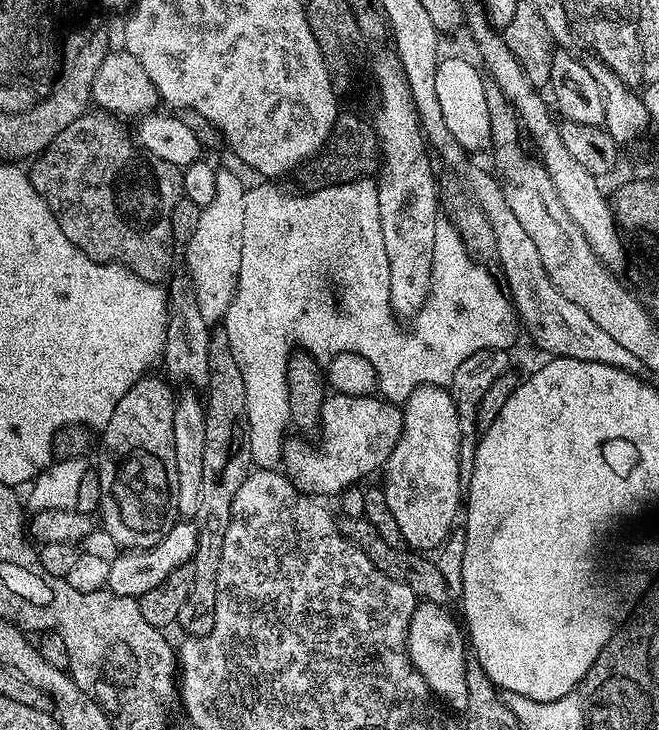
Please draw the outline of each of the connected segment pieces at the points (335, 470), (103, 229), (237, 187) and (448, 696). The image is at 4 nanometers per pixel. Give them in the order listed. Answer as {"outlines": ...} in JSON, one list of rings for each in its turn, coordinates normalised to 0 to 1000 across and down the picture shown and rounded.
{"outlines":[[[[517,537],[493,541],[489,567],[486,568],[486,590],[483,601],[486,608],[472,614],[466,608],[466,601],[439,601],[434,608],[434,629],[428,641],[439,658],[458,674],[478,677],[481,681],[507,681],[534,664],[545,664],[551,652],[558,652],[563,647],[575,648],[583,640],[583,634],[592,627],[598,611],[604,611],[604,600],[610,595],[610,578],[613,567],[605,553],[593,553],[592,549],[578,545],[575,541],[561,542],[527,542]]],[[[156,151],[126,153],[118,163],[106,167],[106,173],[100,173],[100,178],[94,178],[94,184],[88,184],[88,189],[82,189],[82,195],[76,195],[71,205],[47,221],[49,253],[52,260],[58,260],[58,266],[70,277],[70,282],[76,282],[76,288],[85,295],[85,303],[94,310],[94,321],[100,321],[100,326],[106,326],[106,332],[112,332],[112,337],[118,337],[118,342],[124,342],[124,348],[131,348],[138,356],[147,356],[150,362],[182,362],[188,367],[196,367],[203,375],[209,375],[209,381],[217,384],[249,386],[249,382],[252,382],[250,385],[256,382],[255,371],[261,367],[261,340],[264,341],[258,315],[258,293],[264,293],[264,282],[270,282],[270,277],[279,267],[279,238],[275,232],[266,230],[258,222],[246,222],[246,216],[217,214],[202,182],[196,177],[193,181],[181,168],[187,170],[167,153]]],[[[346,236],[328,249],[328,270],[303,288],[300,315],[282,337],[284,382],[297,400],[300,419],[317,441],[338,440],[361,386],[361,364],[367,362],[367,303],[373,289],[373,251],[358,236]]],[[[639,823],[633,826],[619,859],[619,895],[625,911],[646,929],[656,948],[669,959],[680,959],[687,974],[710,971],[712,947],[707,941],[706,912],[710,905],[710,885],[697,855],[672,829]]]]}

